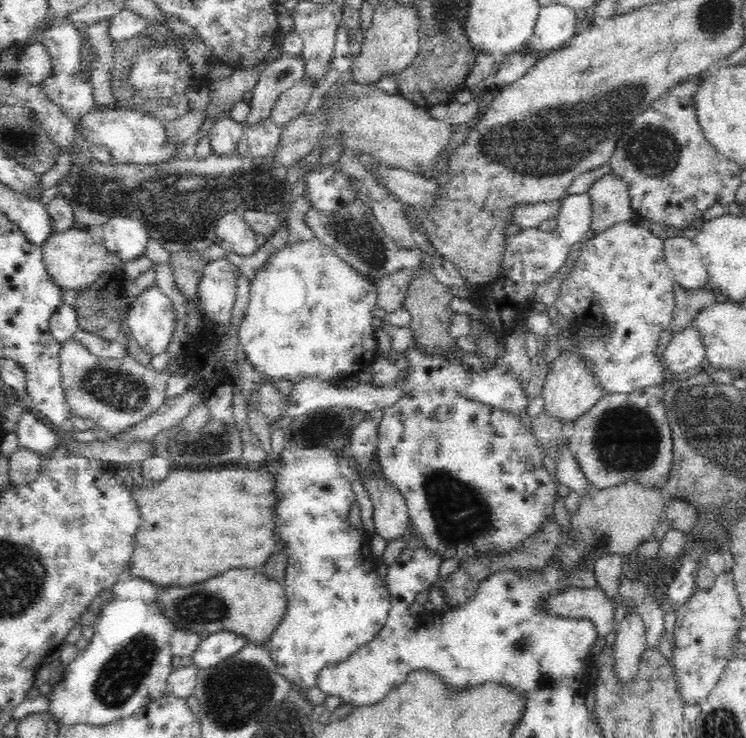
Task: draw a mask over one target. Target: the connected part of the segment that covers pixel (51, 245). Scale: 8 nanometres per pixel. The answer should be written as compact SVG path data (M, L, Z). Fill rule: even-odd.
M72 227L61 233L54 233L46 238L42 249L42 262L46 267L46 274L62 290L80 291L93 284L104 272L118 266L124 266L116 255L110 254L105 244L99 245L90 234L81 228Z

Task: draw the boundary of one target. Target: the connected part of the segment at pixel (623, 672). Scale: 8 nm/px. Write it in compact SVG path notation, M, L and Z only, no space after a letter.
M635 609L620 622L614 645L617 675L628 682L634 676L638 660L648 646L644 619Z

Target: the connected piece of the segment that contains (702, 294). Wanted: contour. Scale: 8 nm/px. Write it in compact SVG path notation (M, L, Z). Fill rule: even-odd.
M676 283L674 292L678 301L677 310L671 324L671 328L674 328L674 330L682 330L692 326L694 320L702 311L718 303L714 295L716 290L710 286L684 288Z

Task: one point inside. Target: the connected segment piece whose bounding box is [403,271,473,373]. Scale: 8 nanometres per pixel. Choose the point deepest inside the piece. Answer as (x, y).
(428, 302)

